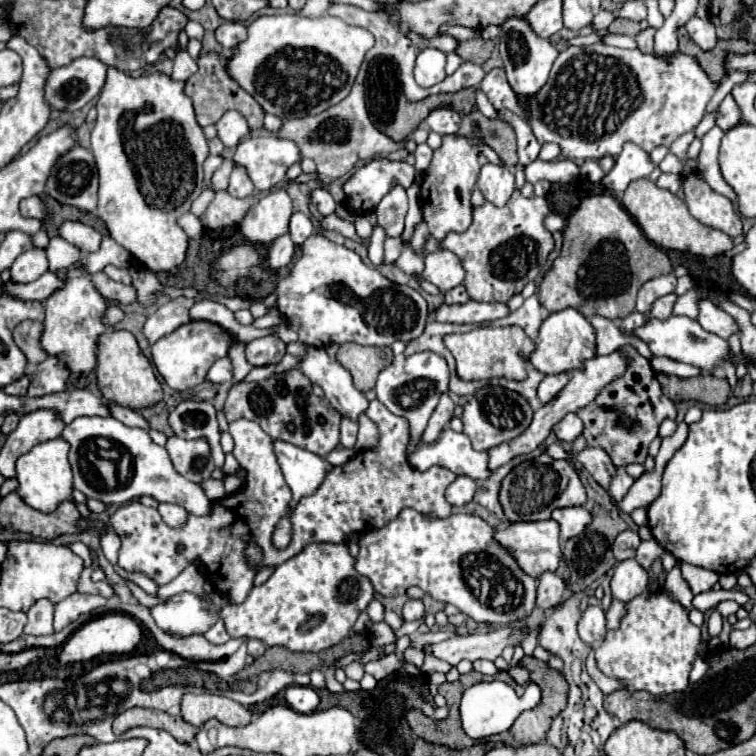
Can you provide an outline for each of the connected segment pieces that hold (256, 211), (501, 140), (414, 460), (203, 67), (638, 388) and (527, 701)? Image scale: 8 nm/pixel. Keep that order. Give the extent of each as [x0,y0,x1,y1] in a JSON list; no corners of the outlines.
[[240,189,292,249],[460,111,518,167],[408,427,492,479],[186,53,266,129],[578,349,676,467],[460,681,541,739]]

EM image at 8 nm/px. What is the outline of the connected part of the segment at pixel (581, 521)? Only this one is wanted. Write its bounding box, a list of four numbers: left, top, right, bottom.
[552,507,592,541]

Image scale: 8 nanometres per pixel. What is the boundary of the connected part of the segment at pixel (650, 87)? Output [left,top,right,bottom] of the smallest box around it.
[524,43,722,159]

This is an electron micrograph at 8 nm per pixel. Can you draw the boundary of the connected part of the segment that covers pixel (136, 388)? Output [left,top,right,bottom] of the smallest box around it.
[96,331,162,409]

